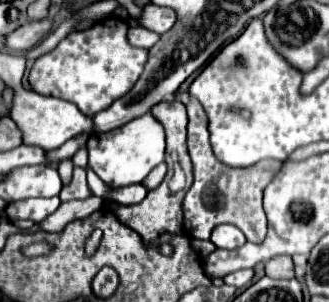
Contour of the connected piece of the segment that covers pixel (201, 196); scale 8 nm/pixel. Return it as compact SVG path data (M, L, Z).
M197 99L187 103L187 147L193 165L193 183L185 194L183 213L185 213L185 233L193 239L209 239L213 227L219 223L237 225L247 241L263 243L267 233L267 217L263 211L263 189L281 169L281 161L263 159L249 167L229 167L213 155L207 131L207 115Z

